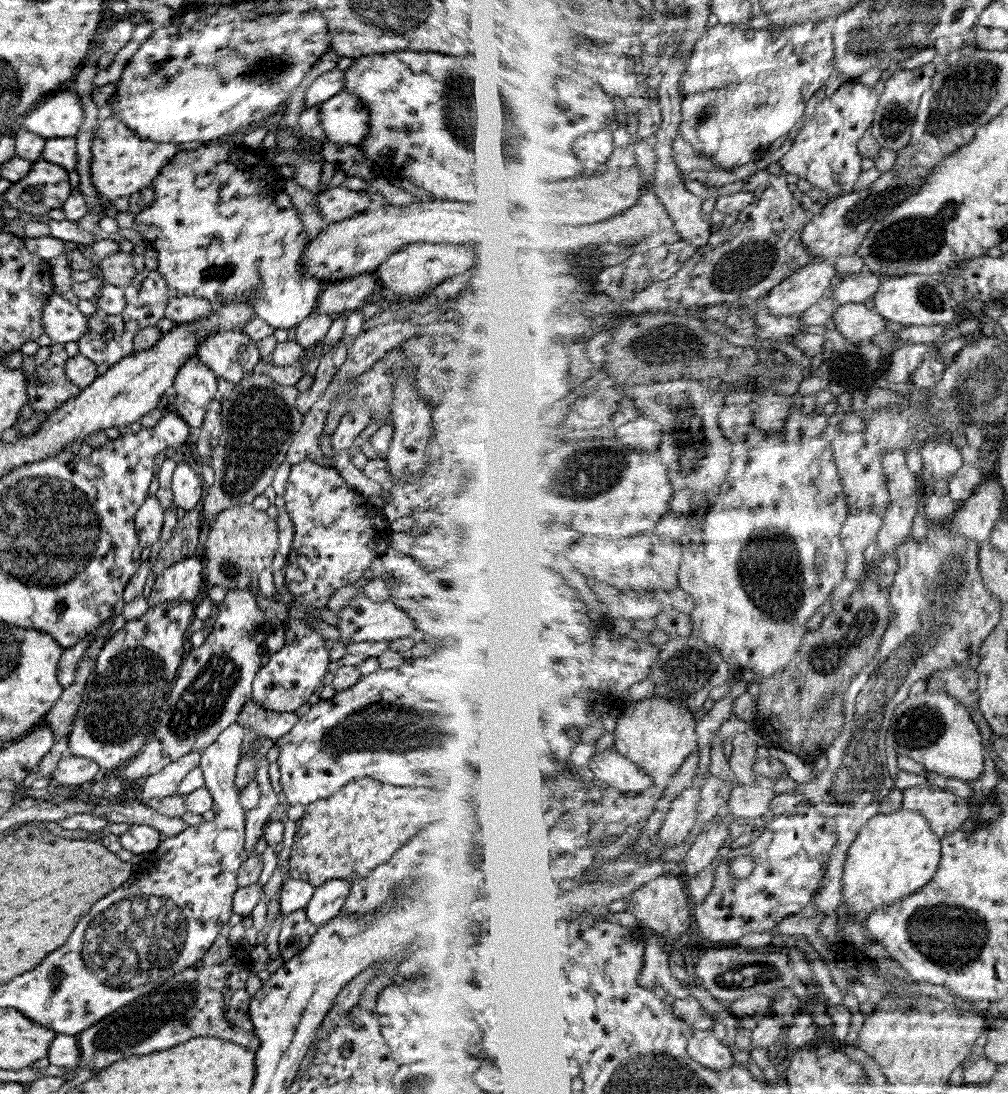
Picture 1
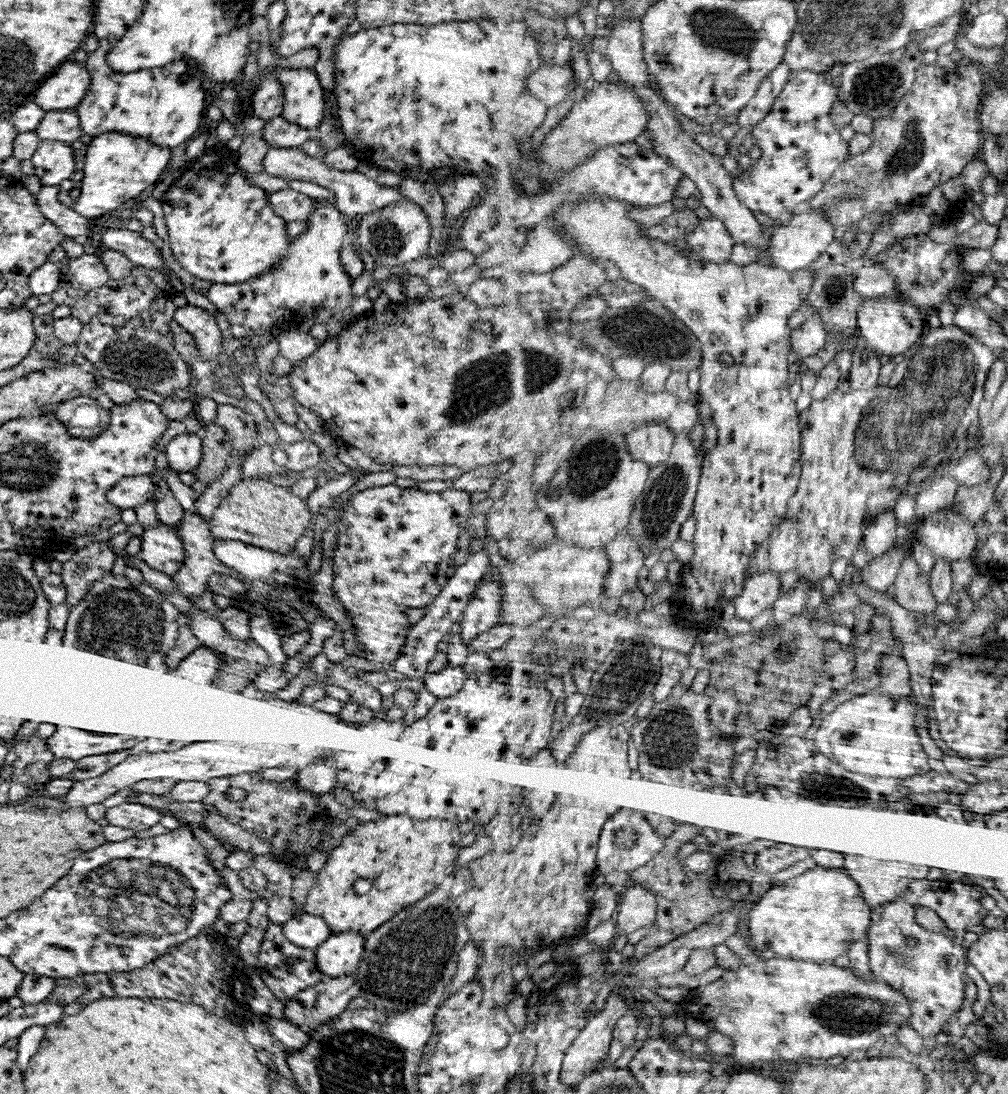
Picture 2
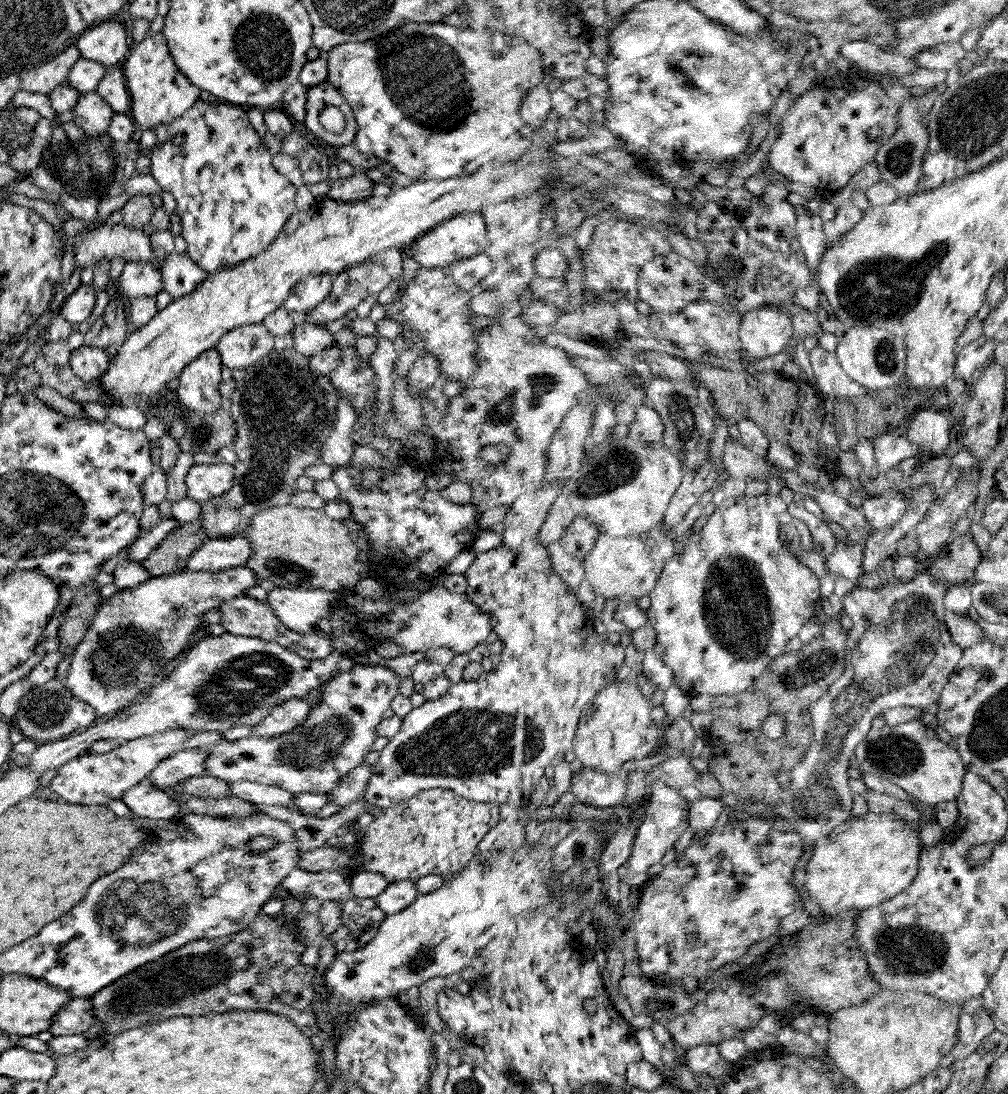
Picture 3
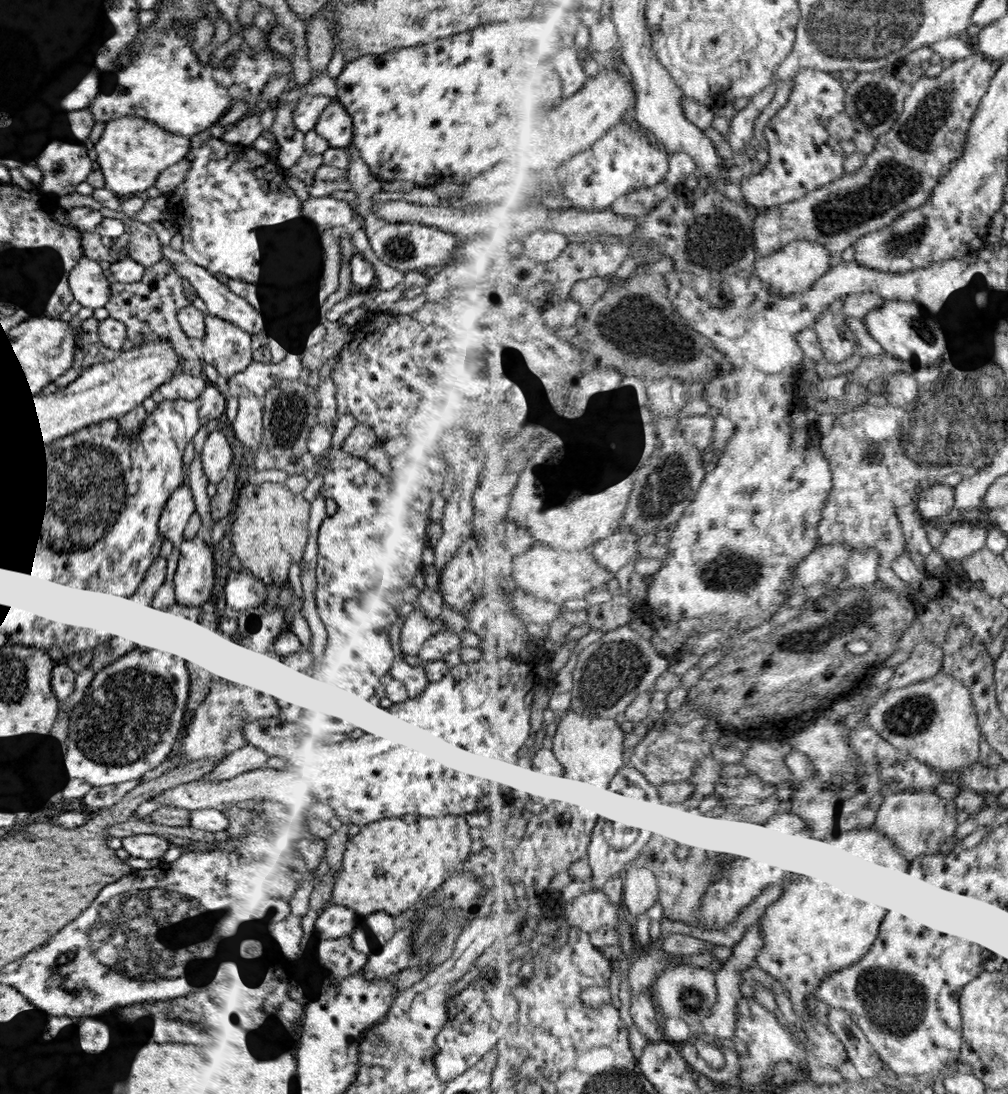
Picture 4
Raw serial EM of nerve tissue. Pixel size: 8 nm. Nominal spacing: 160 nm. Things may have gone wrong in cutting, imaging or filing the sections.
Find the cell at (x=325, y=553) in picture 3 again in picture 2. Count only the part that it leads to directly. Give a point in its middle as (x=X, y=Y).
(x=262, y=516)

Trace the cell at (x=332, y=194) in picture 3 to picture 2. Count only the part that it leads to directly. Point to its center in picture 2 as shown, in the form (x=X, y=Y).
(x=292, y=207)

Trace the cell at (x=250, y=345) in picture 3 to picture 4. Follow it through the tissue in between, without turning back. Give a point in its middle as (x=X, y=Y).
(x=217, y=298)

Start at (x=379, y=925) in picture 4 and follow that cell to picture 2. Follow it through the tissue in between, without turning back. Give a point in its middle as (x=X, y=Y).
(x=341, y=953)

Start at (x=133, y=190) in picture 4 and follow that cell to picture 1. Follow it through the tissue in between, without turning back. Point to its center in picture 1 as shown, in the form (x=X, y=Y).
(x=123, y=165)

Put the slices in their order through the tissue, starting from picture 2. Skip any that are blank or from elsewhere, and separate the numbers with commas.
2, 4, 1, 3

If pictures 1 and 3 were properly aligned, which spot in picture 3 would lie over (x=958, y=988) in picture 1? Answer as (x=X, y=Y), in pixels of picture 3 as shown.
(x=921, y=1002)

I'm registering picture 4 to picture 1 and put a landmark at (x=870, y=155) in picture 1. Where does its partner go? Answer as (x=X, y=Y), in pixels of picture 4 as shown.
(x=846, y=150)

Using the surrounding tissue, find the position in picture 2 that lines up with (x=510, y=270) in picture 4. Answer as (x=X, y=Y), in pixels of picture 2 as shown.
(x=517, y=283)

